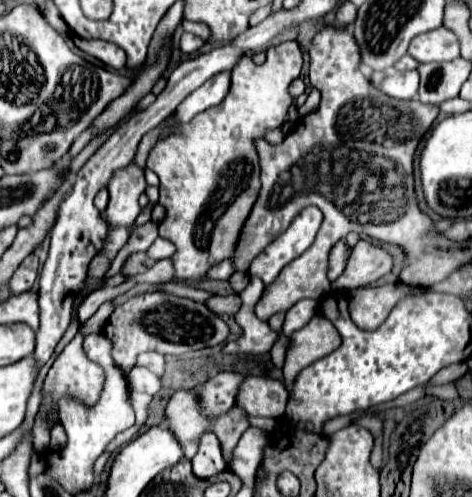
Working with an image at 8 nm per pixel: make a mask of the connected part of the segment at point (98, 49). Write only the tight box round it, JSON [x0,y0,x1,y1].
[73,36,127,70]

